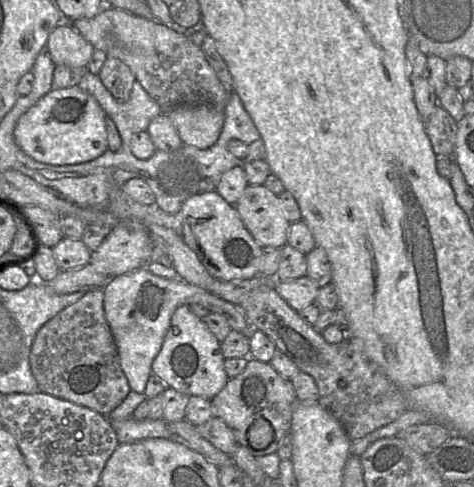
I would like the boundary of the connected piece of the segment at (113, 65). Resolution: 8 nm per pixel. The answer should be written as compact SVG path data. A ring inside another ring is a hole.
M107 56L98 75L116 100L121 103L128 101L136 80L128 65L117 58Z

